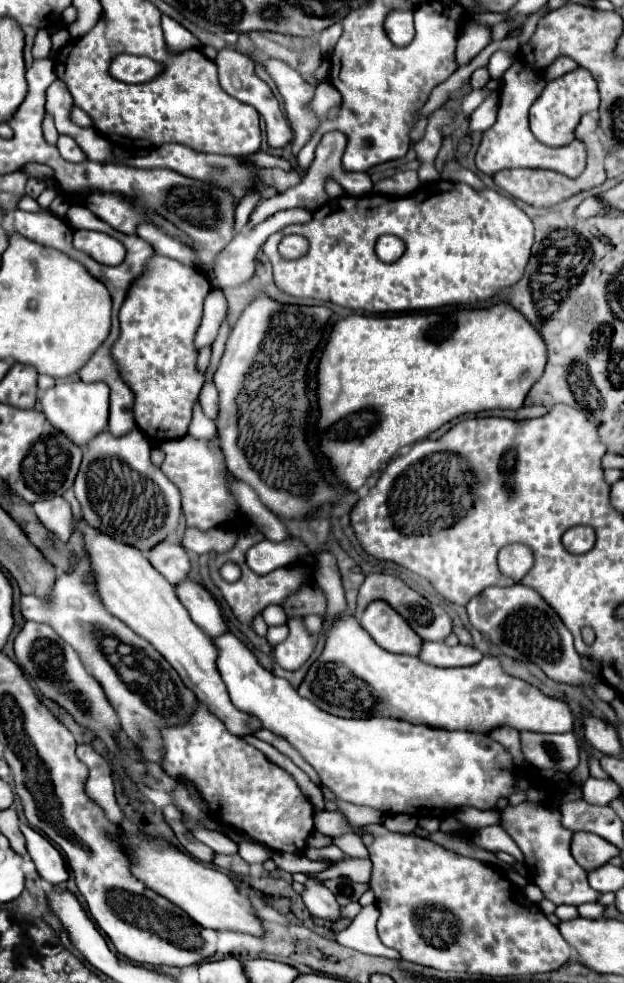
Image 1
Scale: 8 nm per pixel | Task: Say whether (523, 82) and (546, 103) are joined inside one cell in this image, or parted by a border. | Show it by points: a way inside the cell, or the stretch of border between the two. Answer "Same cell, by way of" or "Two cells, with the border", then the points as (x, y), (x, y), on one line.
Two cells, with the border (546, 81), (545, 89), (533, 102), (528, 115), (531, 132), (543, 144), (552, 147), (568, 146), (577, 138)

